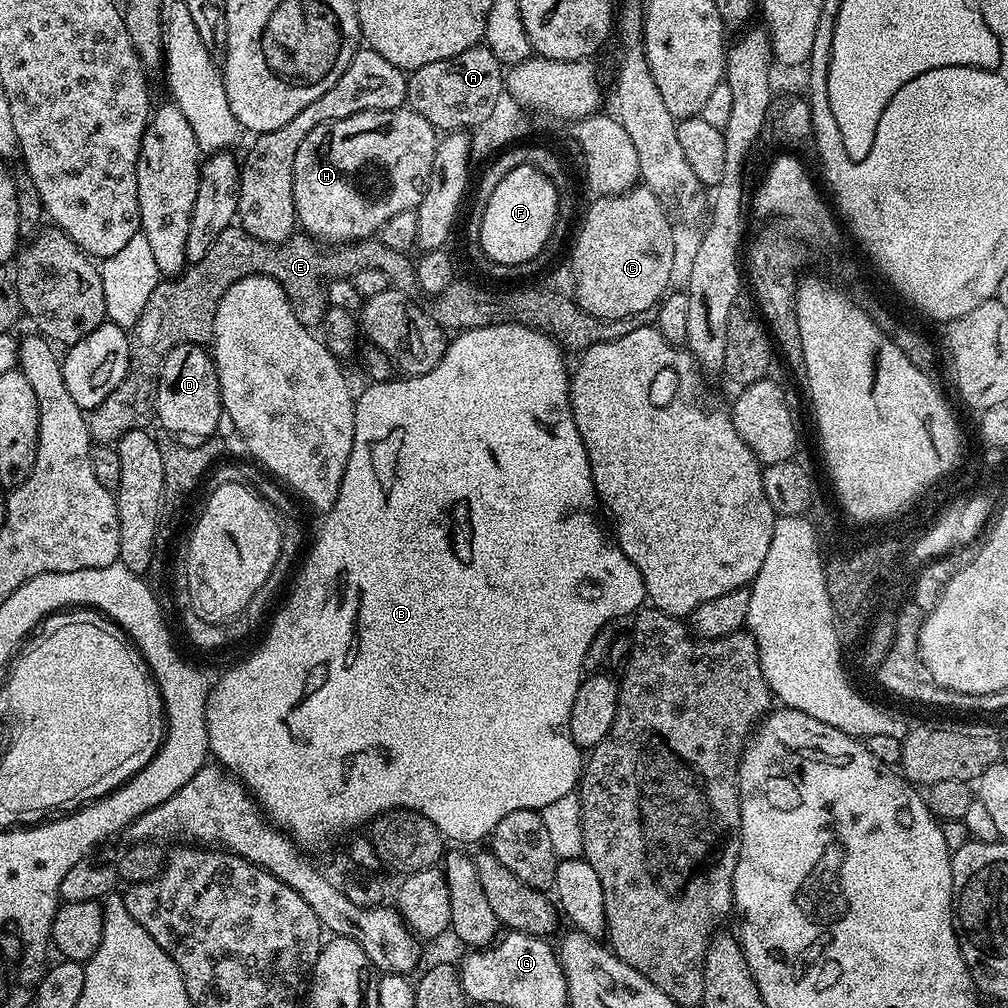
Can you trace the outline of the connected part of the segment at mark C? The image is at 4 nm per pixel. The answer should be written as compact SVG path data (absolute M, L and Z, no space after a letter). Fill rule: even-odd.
M637 186L617 196L598 196L591 201L593 204L584 212L584 221L580 224L580 233L576 236L576 245L572 248L572 284L576 287L574 299L586 314L600 320L618 320L627 316L638 316L643 311L653 310L664 299L669 291L668 283L672 280L672 267L676 264L676 240L672 237L672 224L664 213L665 205L646 187Z

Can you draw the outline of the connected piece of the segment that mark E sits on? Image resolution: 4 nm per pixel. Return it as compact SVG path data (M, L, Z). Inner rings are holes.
M295 232L280 244L266 243L264 248L256 248L252 256L256 256L256 268L252 268L252 276L268 276L278 281L292 304L299 324L313 330L323 325L330 306L327 282L349 280L363 270L372 269L386 274L389 285L401 295L414 296L421 291L415 274L415 263L410 260L412 258L405 252L391 249L375 237L324 247L308 233Z

